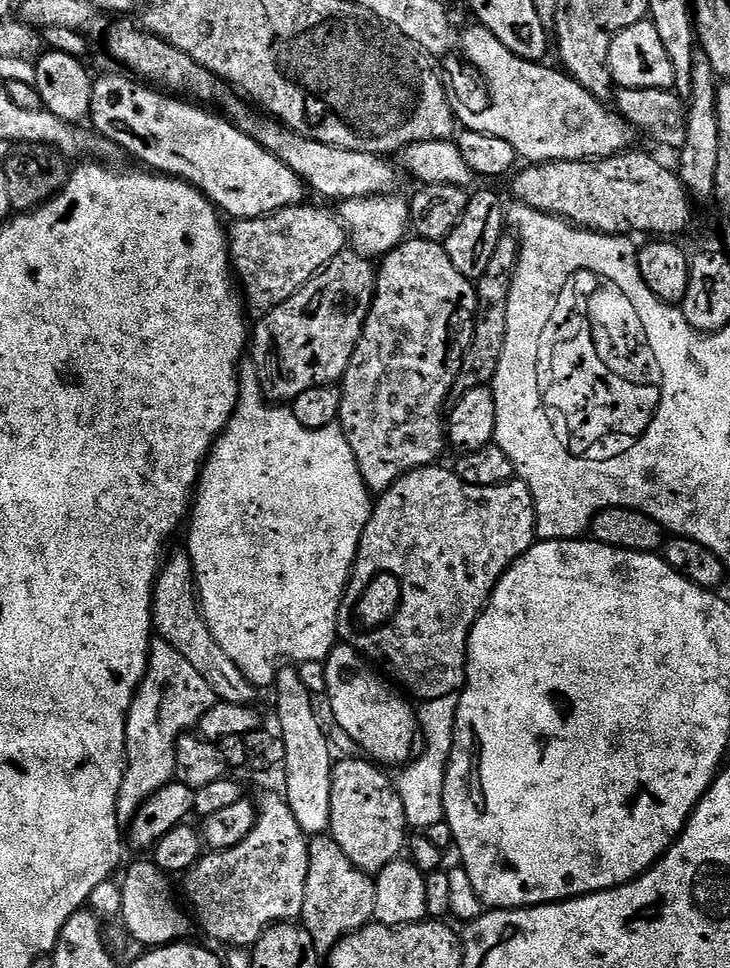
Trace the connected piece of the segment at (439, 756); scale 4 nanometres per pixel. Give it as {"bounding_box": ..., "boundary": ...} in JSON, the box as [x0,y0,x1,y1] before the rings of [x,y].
{"bounding_box":[396,694,459,830],"boundary":[[[453,694],[434,698],[419,705],[418,736],[421,741],[424,739],[424,749],[421,750],[420,757],[418,752],[415,759],[399,769],[400,777],[396,780],[396,792],[400,795],[404,816],[416,827],[413,829],[423,830],[444,819],[444,783],[448,759],[452,753],[452,731],[459,701],[459,695]]]}

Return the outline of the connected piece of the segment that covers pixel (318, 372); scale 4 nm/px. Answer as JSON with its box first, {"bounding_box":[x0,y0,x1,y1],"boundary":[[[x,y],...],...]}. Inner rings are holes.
{"bounding_box":[250,250,377,402],"boundary":[[[345,250],[325,264],[320,271],[316,272],[310,278],[310,282],[306,282],[306,286],[302,286],[290,298],[286,298],[286,302],[282,302],[274,310],[270,310],[264,316],[259,317],[255,321],[254,331],[250,336],[250,363],[256,368],[258,374],[258,382],[260,389],[264,391],[264,398],[269,402],[291,402],[298,398],[298,394],[302,394],[302,390],[310,390],[319,384],[336,384],[344,375],[344,368],[350,366],[350,358],[354,354],[354,350],[360,341],[360,335],[364,329],[364,320],[370,314],[370,306],[372,305],[372,295],[376,292],[376,273],[377,265],[373,263],[367,256],[360,255],[355,250]]]}

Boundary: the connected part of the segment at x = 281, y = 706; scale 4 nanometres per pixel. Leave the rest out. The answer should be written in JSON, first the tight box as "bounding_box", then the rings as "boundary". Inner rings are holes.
{"bounding_box":[276,666,332,838],"boundary":[[[284,666],[276,673],[276,716],[280,719],[278,735],[284,739],[286,758],[282,765],[284,772],[283,795],[294,814],[294,822],[305,836],[315,838],[327,833],[332,827],[332,756],[326,735],[326,728],[316,721],[316,712],[312,709],[312,696],[304,685],[304,680],[292,666]]]}

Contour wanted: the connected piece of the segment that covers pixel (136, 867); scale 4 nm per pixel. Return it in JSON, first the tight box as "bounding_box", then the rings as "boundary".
{"bounding_box":[120,860,188,947],"boundary":[[[140,860],[132,863],[126,870],[120,888],[120,910],[127,930],[143,947],[164,947],[177,943],[188,932],[188,924],[176,908],[172,888],[167,881],[167,873],[157,867],[155,861]]]}

